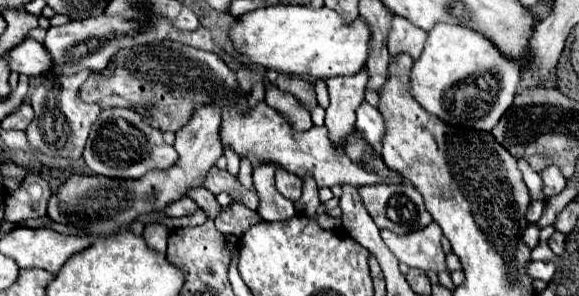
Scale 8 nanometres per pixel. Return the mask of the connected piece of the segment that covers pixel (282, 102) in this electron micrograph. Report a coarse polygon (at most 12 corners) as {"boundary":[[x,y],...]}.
{"boundary":[[274,83],[264,87],[266,103],[286,115],[296,131],[312,127],[308,109]]}

